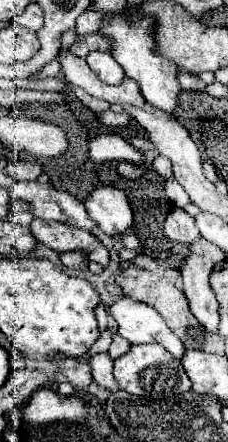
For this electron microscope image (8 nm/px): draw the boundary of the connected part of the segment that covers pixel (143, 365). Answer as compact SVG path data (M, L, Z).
M140 344L132 346L128 354L114 360L114 376L120 382L120 388L146 398L164 398L164 396L178 396L192 388L190 378L186 376L182 362L178 358L172 358L168 350L164 350L160 344Z

